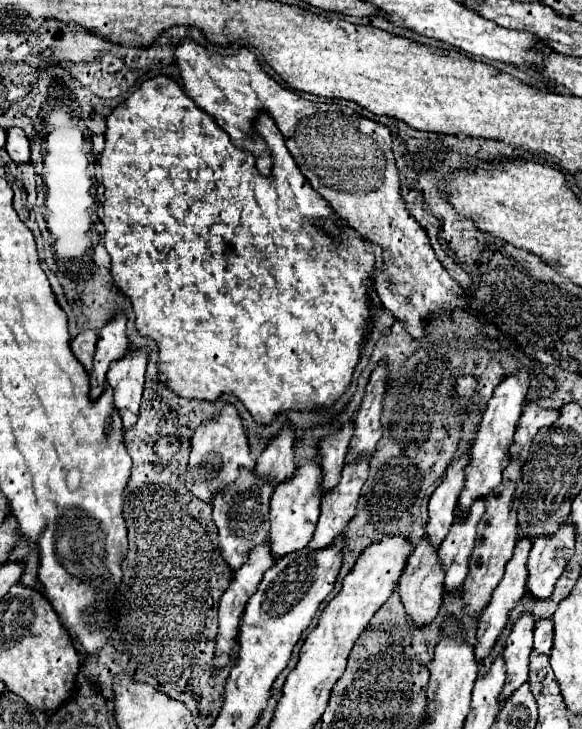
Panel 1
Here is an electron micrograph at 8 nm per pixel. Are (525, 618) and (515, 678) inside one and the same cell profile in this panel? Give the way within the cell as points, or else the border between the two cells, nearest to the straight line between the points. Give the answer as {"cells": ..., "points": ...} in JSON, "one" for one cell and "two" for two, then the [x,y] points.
{"cells":"one","points":[[522,674]]}

